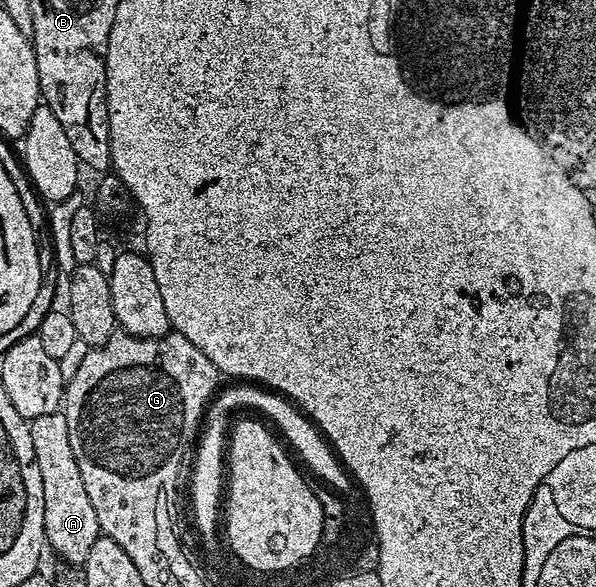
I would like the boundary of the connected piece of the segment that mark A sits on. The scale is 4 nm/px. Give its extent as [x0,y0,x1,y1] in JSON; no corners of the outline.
[29,411,101,566]

